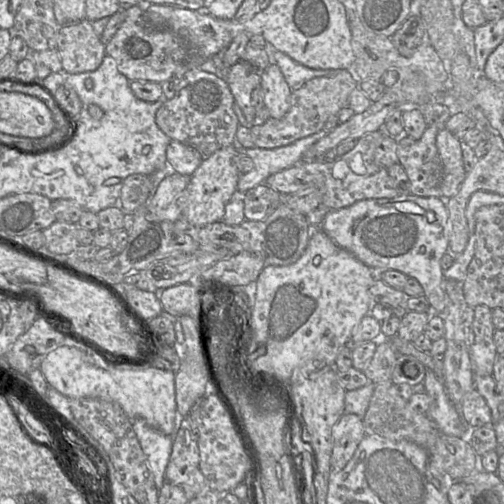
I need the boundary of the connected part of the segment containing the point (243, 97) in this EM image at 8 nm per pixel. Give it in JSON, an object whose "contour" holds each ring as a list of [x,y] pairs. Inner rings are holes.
{"contour":[[[242,60],[232,65],[226,72],[226,82],[234,100],[251,126],[256,116],[256,110],[251,104],[251,95],[256,87],[260,87],[261,72]]]}

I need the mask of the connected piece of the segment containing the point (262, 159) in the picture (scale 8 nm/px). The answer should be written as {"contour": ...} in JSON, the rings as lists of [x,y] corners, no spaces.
{"contour":[[[321,130],[311,136],[301,138],[292,144],[274,149],[243,148],[236,144],[237,153],[249,156],[254,162],[254,168],[245,174],[240,174],[237,192],[246,193],[248,190],[265,183],[272,174],[290,168],[305,159],[307,150],[326,136]]]}

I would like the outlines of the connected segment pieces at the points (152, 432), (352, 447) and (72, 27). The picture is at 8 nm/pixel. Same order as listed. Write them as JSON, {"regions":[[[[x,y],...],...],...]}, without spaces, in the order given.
{"regions":[[[[133,418],[132,428],[146,457],[154,483],[160,490],[166,482],[165,470],[171,454],[173,436],[162,434],[149,426],[142,418]]],[[[352,413],[340,417],[332,427],[332,469],[342,470],[346,466],[365,435],[362,417]]],[[[86,18],[60,27],[56,49],[62,70],[68,74],[94,71],[106,55],[105,44]]]]}

